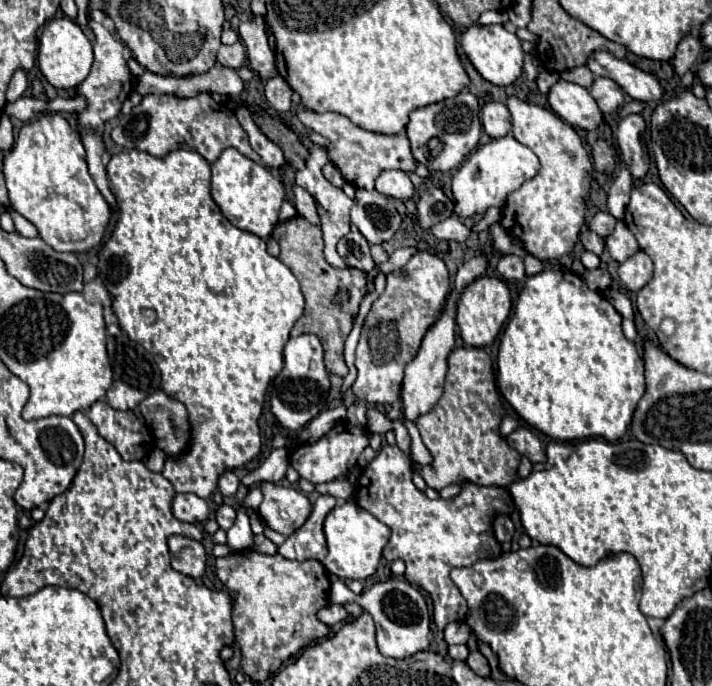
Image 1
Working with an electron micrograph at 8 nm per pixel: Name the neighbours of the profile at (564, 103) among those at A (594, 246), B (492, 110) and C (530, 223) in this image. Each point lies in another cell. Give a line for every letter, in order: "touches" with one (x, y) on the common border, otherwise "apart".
A: apart
B: apart
C: touches (564, 119)

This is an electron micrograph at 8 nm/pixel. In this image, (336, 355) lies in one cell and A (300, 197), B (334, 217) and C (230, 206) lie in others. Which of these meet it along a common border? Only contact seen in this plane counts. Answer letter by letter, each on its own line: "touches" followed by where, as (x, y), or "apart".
A: touches (308, 221)
B: touches (323, 253)
C: touches (273, 229)

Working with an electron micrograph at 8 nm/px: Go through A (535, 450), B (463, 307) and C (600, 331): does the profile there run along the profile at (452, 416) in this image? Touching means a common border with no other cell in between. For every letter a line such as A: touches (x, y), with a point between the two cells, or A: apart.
A: touches (512, 447)
B: touches (476, 347)
C: touches (498, 387)

